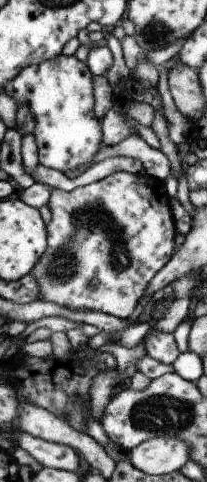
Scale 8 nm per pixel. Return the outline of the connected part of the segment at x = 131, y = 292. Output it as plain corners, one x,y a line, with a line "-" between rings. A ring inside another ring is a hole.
120,171
71,191
52,188
47,204
52,214
46,226
47,246
32,268
32,274
40,286
42,300
70,310
91,310
128,319
152,278
164,268
176,250
177,232
164,181
148,173
130,174

